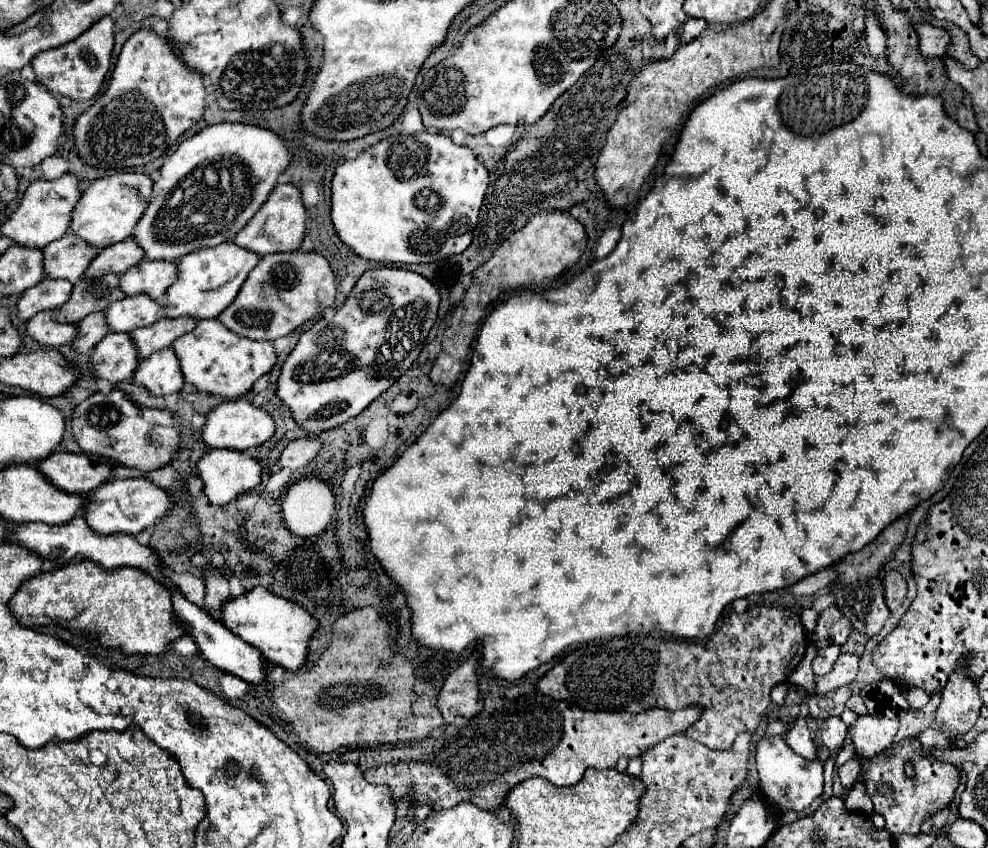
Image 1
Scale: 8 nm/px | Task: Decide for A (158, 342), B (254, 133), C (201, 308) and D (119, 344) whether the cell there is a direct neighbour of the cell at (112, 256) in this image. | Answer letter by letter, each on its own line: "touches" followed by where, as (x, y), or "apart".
A: apart
B: touches (139, 245)
C: apart
D: apart

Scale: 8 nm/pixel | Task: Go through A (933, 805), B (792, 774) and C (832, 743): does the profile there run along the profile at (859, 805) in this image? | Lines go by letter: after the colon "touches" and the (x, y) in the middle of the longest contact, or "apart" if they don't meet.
A: touches (868, 795)
B: apart
C: apart

